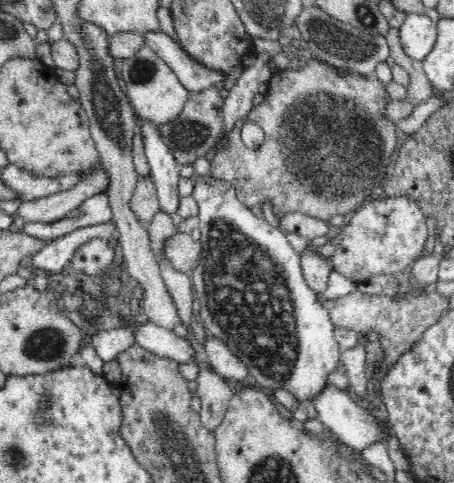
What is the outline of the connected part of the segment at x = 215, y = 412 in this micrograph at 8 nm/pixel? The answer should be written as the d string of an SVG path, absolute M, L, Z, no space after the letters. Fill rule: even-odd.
M203 370L198 374L196 394L201 400L201 424L213 432L225 418L229 400L234 396L235 386L225 382L223 377L214 371Z

